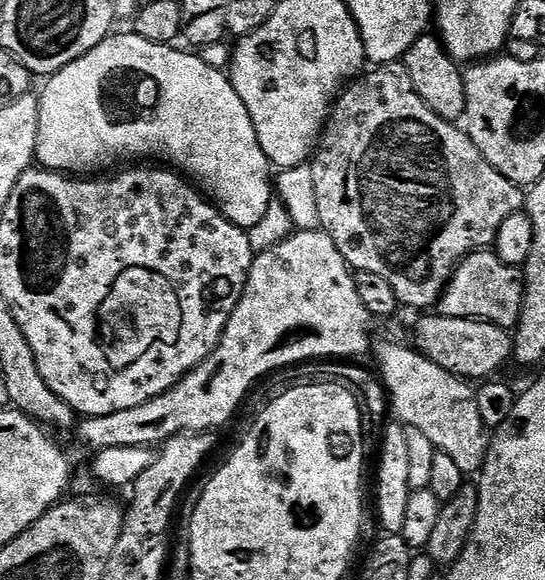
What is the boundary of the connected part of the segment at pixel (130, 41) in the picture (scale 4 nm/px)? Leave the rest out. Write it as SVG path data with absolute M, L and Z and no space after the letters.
M112 33L102 39L96 47L89 49L77 61L65 65L60 71L46 80L47 83L39 95L39 128L37 129L37 145L35 157L40 168L60 173L103 173L106 167L119 163L122 159L139 159L135 161L155 161L151 159L164 159L168 168L174 169L178 174L186 177L216 209L233 225L249 229L265 217L265 209L273 201L273 164L265 157L261 149L261 141L257 141L257 129L253 129L253 121L249 117L249 109L245 109L245 101L237 97L237 89L233 89L230 78L223 71L205 65L205 61L198 54L190 50L178 51L178 46L165 43L145 41L145 37L128 33L118 35Z

